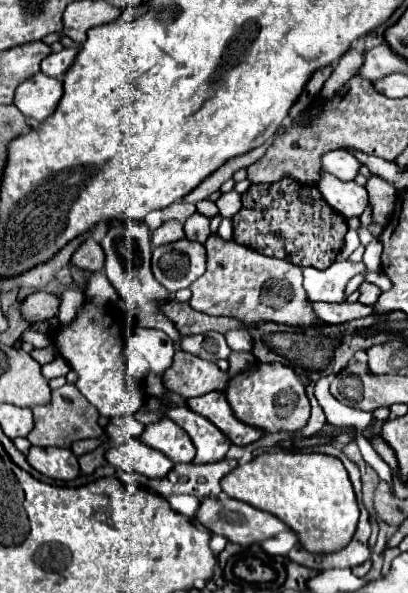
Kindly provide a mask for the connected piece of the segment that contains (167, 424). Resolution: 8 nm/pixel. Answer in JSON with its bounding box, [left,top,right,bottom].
[140,418,196,464]

